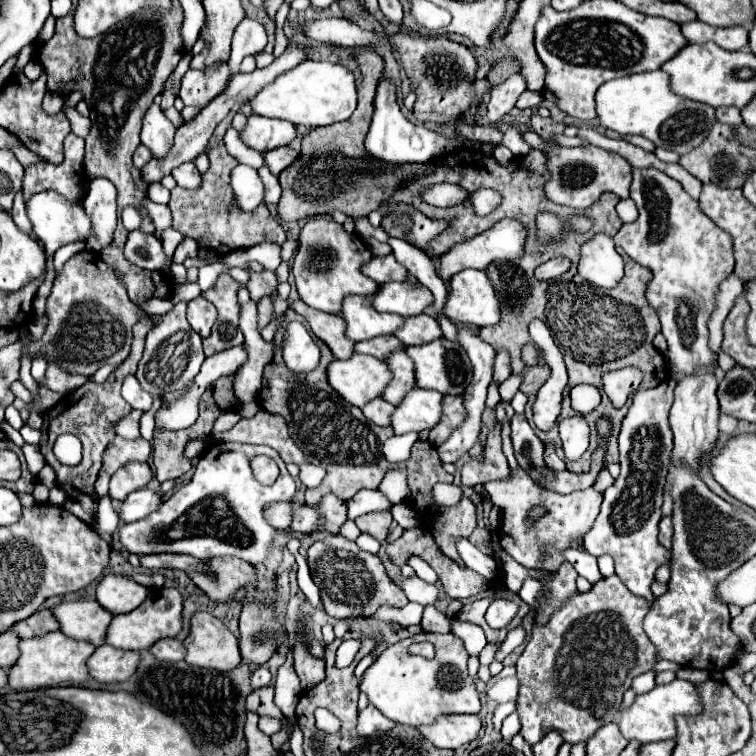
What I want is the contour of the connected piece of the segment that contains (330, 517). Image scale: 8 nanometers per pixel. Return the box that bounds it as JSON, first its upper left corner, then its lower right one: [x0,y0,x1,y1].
[291,494,347,534]

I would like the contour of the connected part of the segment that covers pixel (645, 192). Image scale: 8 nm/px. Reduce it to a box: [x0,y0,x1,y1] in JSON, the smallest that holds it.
[613,168,735,472]

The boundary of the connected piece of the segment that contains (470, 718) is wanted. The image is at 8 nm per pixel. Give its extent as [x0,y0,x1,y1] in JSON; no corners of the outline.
[419,714,481,750]

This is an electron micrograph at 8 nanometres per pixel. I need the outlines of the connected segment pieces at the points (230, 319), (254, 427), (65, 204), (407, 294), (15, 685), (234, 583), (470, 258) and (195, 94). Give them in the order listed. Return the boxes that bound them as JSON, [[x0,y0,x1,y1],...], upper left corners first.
[[203,272,243,356],[212,410,305,464],[27,190,93,319],[373,282,433,316],[7,632,95,690],[189,560,257,604],[437,220,527,280],[179,64,229,106]]

